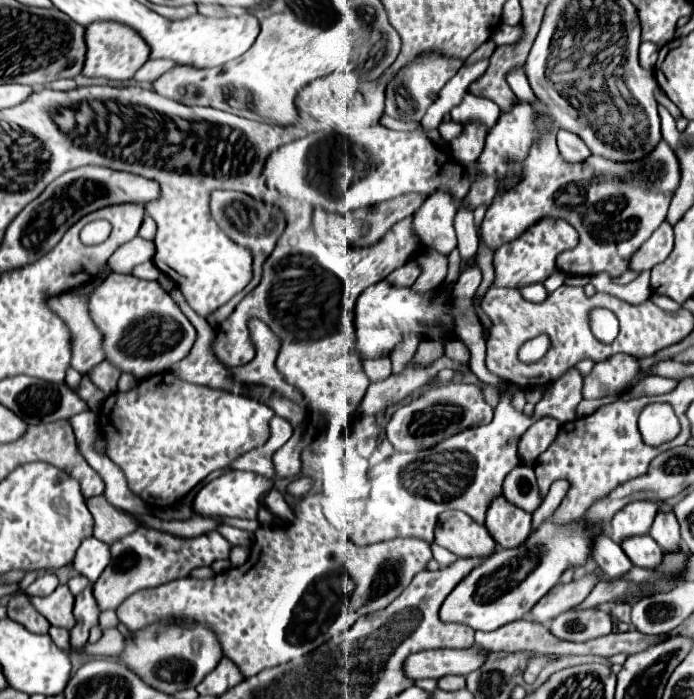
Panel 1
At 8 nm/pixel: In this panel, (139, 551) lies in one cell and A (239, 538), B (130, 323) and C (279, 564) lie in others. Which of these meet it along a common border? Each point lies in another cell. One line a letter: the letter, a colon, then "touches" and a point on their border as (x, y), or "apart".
A: touches (224, 537)
B: apart
C: touches (151, 587)

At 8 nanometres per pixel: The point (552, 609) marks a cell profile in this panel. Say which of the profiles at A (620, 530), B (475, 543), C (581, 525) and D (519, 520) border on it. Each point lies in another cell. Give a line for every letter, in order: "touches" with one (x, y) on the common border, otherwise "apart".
A: apart
B: apart
C: touches (542, 598)
D: apart

